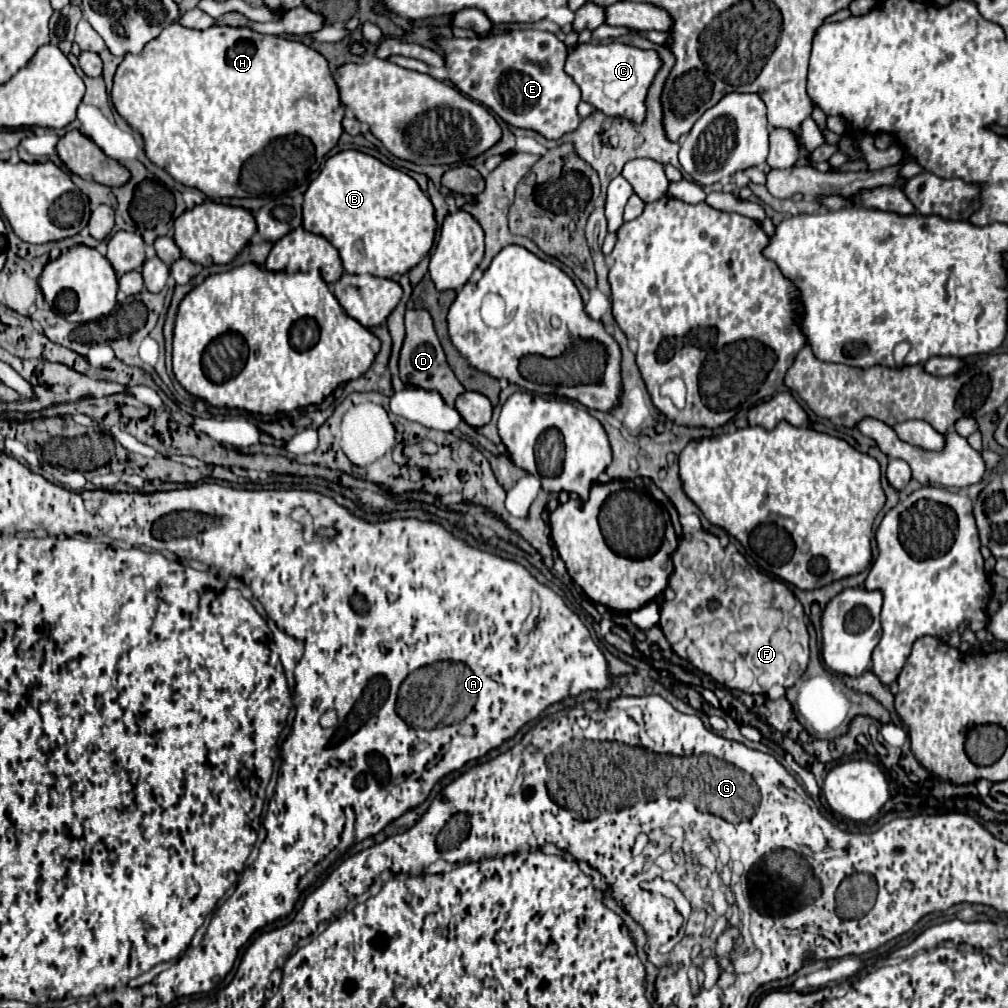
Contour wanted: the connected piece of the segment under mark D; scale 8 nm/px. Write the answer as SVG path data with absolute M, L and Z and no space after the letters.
M408 310L406 312L406 338L404 346L400 350L400 378L408 386L420 386L426 390L436 390L440 396L454 406L454 400L464 392L464 386L458 382L458 378L452 374L442 344L436 336L432 316L428 310Z

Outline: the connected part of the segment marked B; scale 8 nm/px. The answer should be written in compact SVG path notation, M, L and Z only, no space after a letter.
M344 150L326 160L322 172L304 194L302 226L308 232L320 234L332 242L332 246L340 252L342 266L348 274L370 272L384 278L398 278L414 268L422 256L430 252L436 234L434 206L416 180L358 150Z

